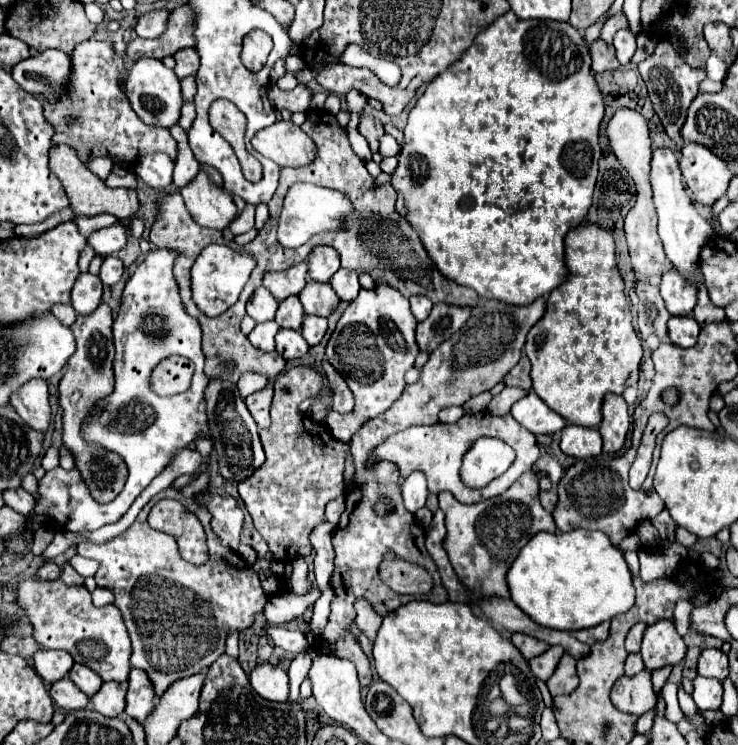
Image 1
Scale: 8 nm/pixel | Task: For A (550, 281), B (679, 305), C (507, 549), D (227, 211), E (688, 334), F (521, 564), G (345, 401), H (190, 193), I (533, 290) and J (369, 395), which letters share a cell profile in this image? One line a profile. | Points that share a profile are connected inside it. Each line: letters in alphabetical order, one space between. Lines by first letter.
A I
B
C
D H
E
F
G
J

